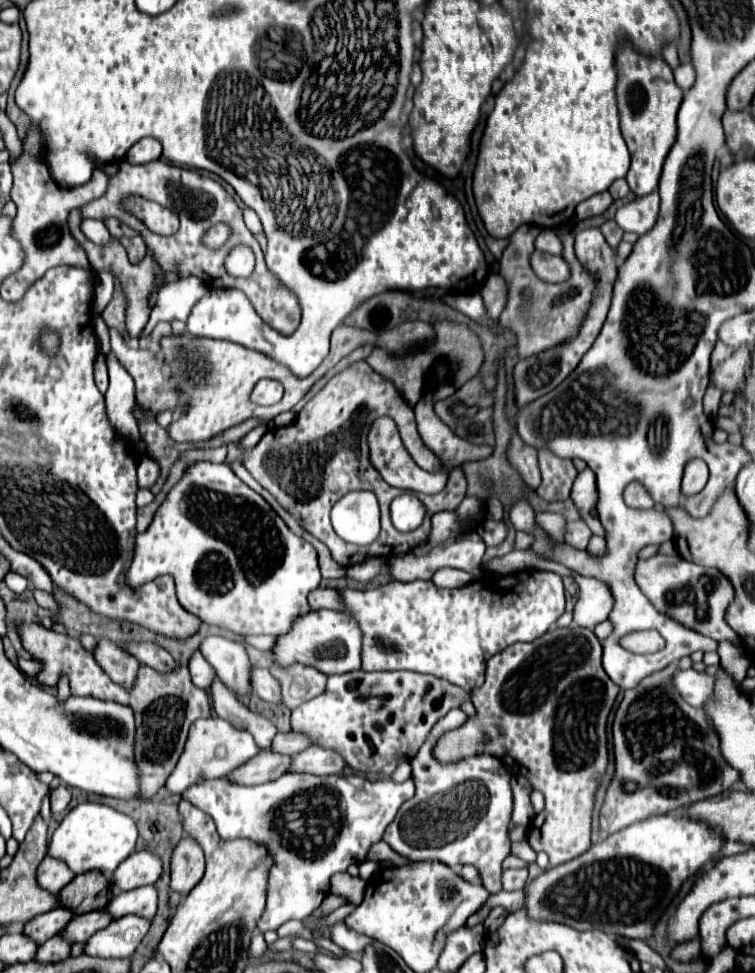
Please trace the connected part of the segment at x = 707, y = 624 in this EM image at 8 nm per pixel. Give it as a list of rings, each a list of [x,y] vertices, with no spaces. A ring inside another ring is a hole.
[[[655,554],[647,560],[637,562],[635,582],[659,612],[669,614],[687,628],[697,630],[709,638],[715,640],[727,638],[733,644],[737,644],[739,636],[725,622],[725,610],[731,604],[733,590],[731,582],[727,582],[727,578],[719,570],[697,566],[695,562],[689,562],[681,556]]]

